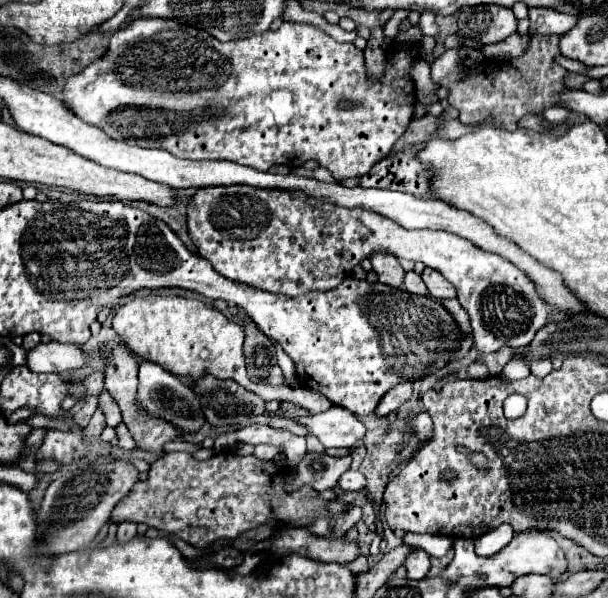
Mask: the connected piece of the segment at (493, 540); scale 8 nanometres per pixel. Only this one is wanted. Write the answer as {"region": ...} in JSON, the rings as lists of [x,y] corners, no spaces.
{"region":[[[503,524],[503,526],[479,536],[479,540],[475,540],[475,552],[479,556],[493,556],[499,550],[503,550],[511,540],[513,540],[513,530],[511,530],[511,526]]]}

